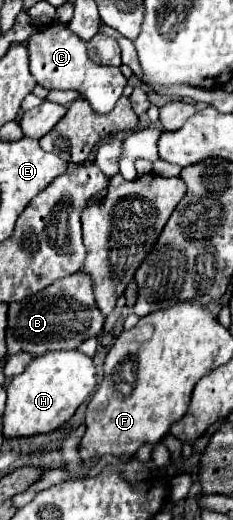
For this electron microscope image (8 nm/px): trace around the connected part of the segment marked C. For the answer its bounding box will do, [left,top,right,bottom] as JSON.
[26,23,126,113]

